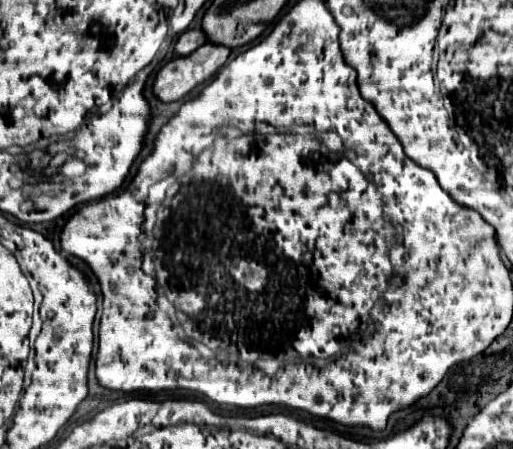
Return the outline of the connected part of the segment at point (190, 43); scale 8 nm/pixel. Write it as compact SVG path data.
M197 28L197 30L185 30L185 32L179 36L177 44L175 44L175 56L187 56L187 54L191 54L193 50L197 50L199 46L203 46L205 42L207 42L207 36L201 34L199 28Z

